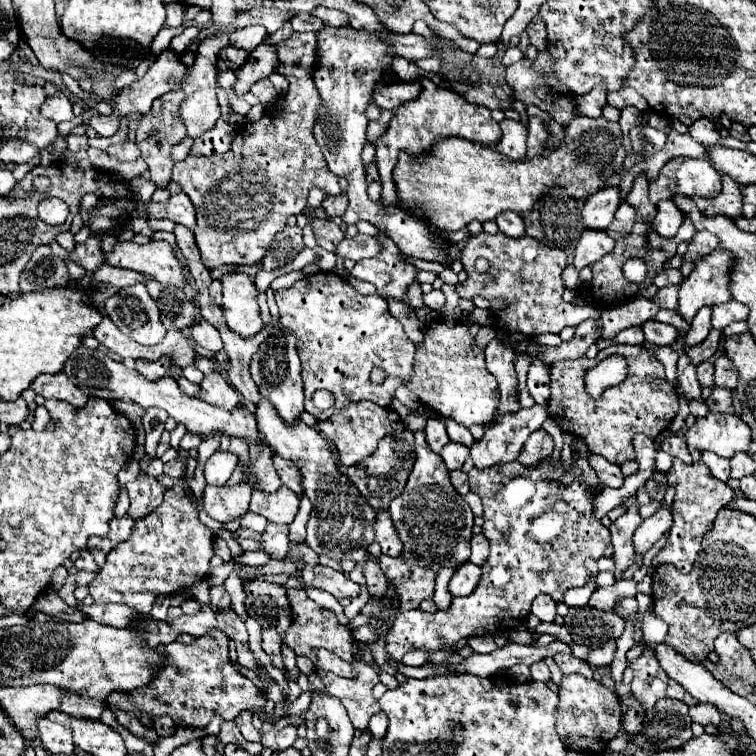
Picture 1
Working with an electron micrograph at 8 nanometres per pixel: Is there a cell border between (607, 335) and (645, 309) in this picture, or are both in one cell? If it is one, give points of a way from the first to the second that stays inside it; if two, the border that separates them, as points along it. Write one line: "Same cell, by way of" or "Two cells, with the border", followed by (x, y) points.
Same cell, by way of (626, 318)

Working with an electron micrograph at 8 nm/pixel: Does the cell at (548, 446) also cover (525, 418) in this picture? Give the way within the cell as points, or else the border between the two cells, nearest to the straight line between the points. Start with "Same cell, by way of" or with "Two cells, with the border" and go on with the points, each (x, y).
Two cells, with the border (518, 460), (522, 447), (524, 446), (524, 443), (528, 440), (528, 437), (530, 437), (530, 435), (534, 431), (537, 431), (538, 429), (542, 428)

